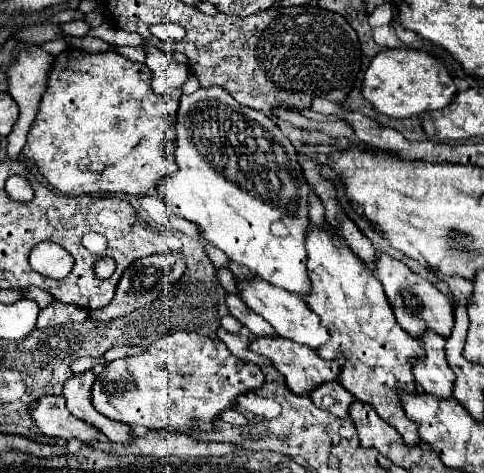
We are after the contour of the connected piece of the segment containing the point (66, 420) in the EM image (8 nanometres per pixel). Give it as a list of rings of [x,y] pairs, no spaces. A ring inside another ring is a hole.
[[[62,395],[42,397],[32,409],[32,419],[40,427],[40,431],[50,437],[60,437],[64,441],[78,439],[84,445],[92,445],[102,439],[102,433],[96,427],[80,421],[66,409]]]

